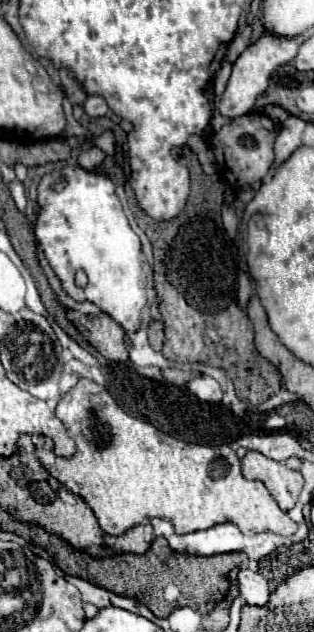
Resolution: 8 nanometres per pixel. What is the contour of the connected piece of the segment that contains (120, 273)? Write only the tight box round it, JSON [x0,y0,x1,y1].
[35,167,147,331]

